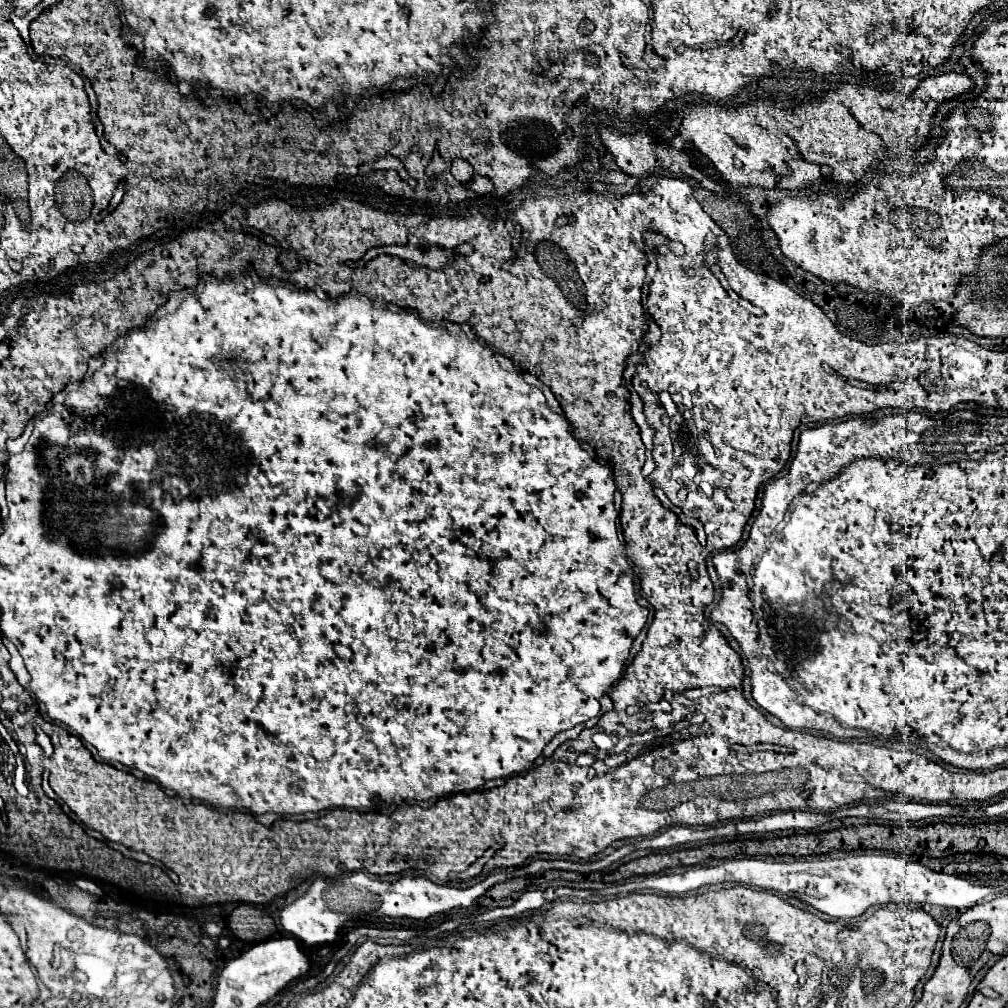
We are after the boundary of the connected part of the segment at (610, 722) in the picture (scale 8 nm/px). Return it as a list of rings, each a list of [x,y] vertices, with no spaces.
[[[601,715],[600,718],[597,724],[601,724],[602,728],[598,728],[598,731],[605,732],[608,735],[612,734],[612,732],[615,731],[614,729],[617,726],[617,724],[621,723],[620,715]]]

